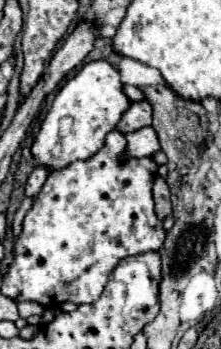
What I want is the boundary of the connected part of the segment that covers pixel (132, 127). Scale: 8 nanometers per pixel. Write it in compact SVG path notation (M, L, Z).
M141 100L141 102L133 102L129 106L129 110L123 114L121 122L117 124L117 130L121 134L127 134L127 132L135 132L145 126L151 126L151 104L147 100Z

